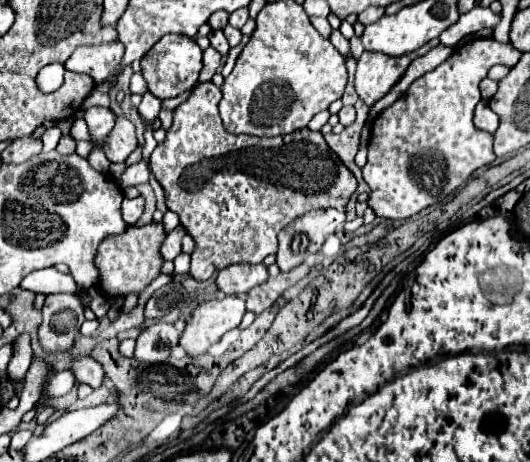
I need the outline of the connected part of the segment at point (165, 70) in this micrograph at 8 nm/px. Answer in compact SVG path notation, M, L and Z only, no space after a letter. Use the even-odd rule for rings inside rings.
M165 35L161 41L157 41L141 59L141 73L147 81L149 91L157 99L169 99L177 97L185 91L191 91L191 87L199 79L201 71L201 47L195 43L195 39L185 35Z

